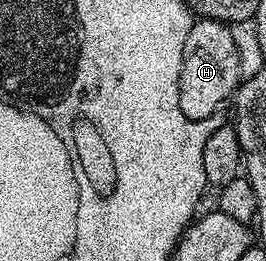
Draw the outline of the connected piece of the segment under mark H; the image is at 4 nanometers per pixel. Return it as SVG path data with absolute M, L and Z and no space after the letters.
M197 18L193 22L186 37L184 56L181 61L181 80L183 82L183 108L191 116L208 115L212 107L220 102L220 99L231 100L236 94L236 88L242 82L238 49L235 47L234 37L231 36L231 26L219 23L216 19Z

